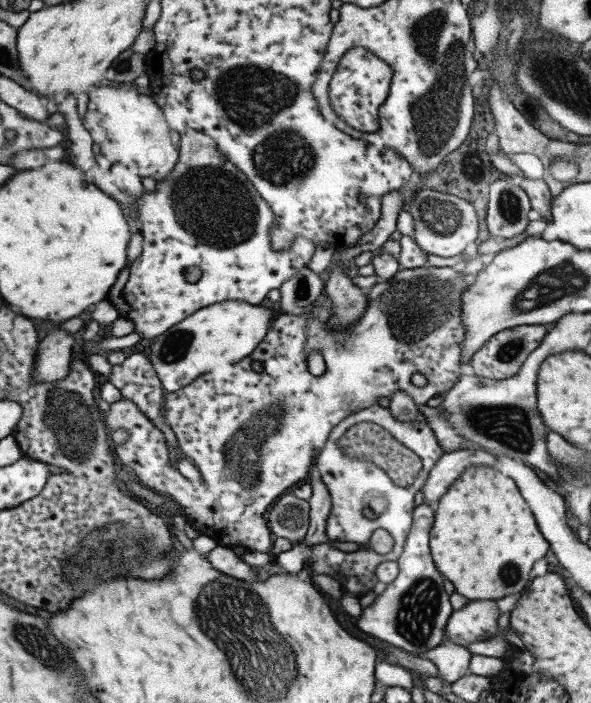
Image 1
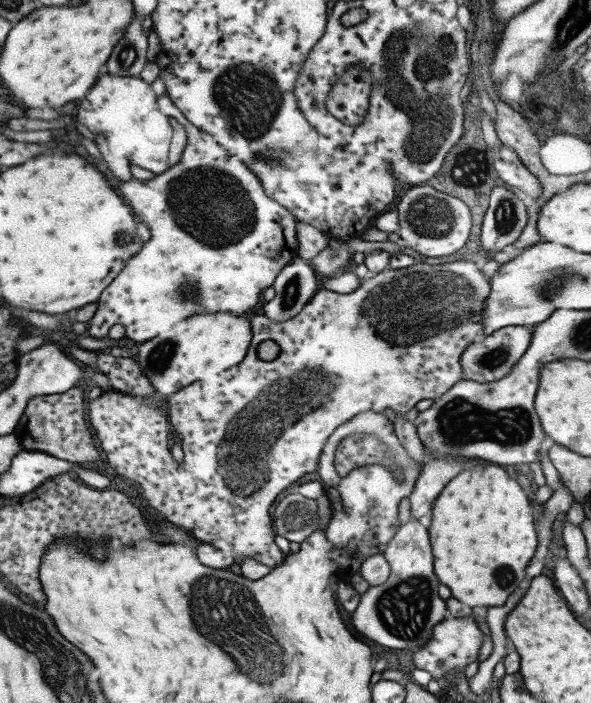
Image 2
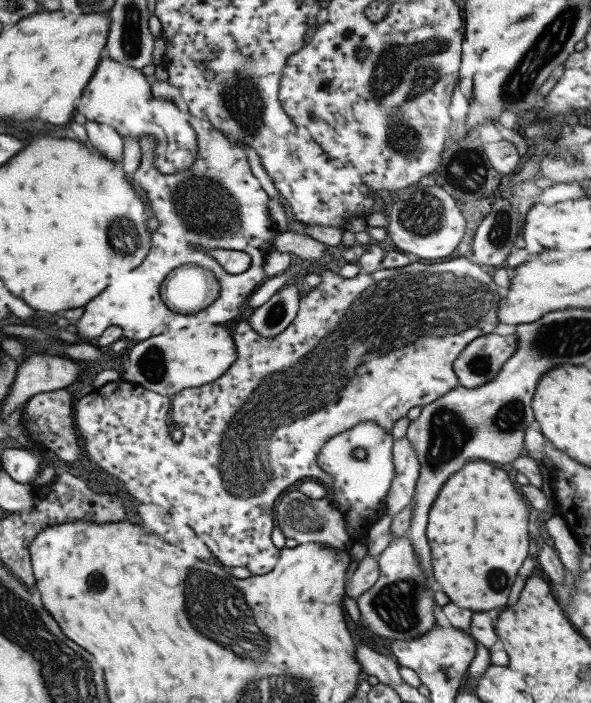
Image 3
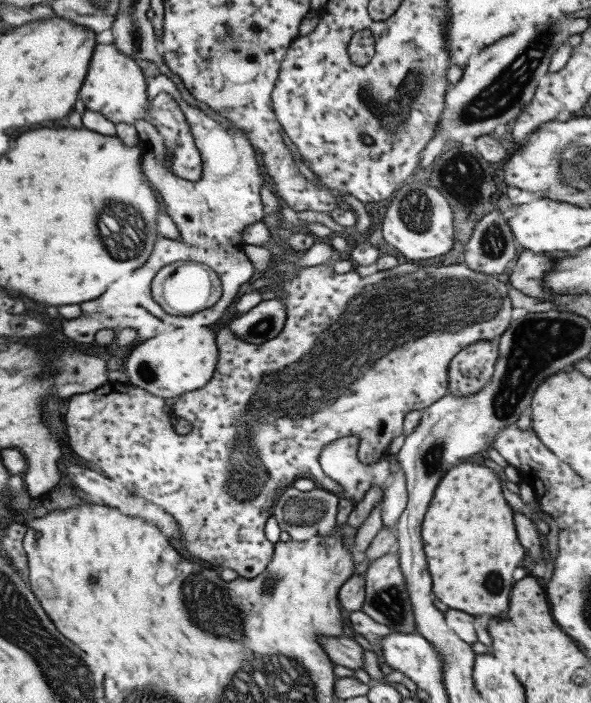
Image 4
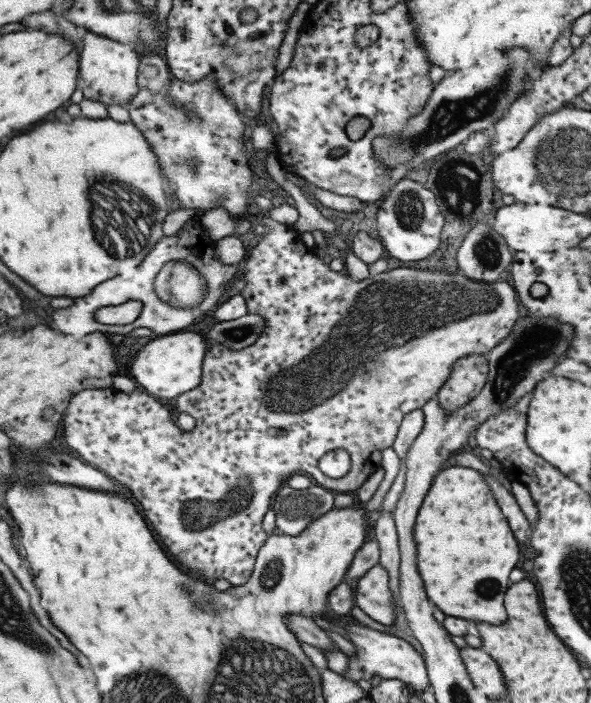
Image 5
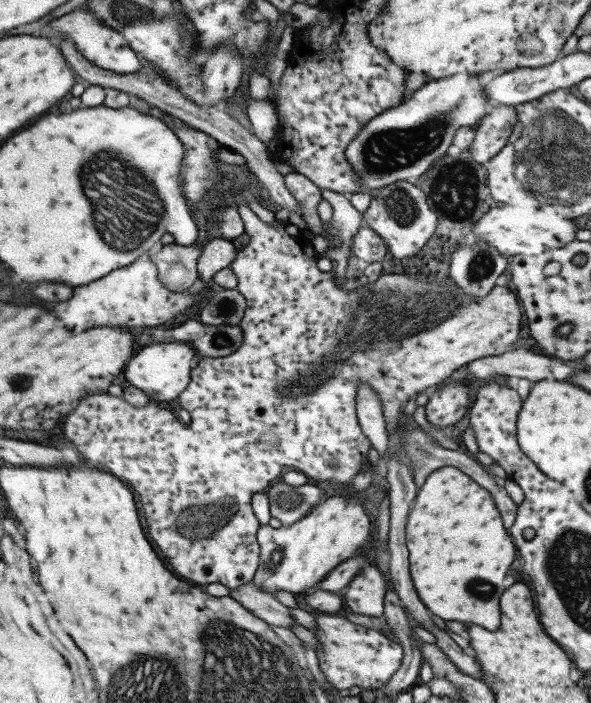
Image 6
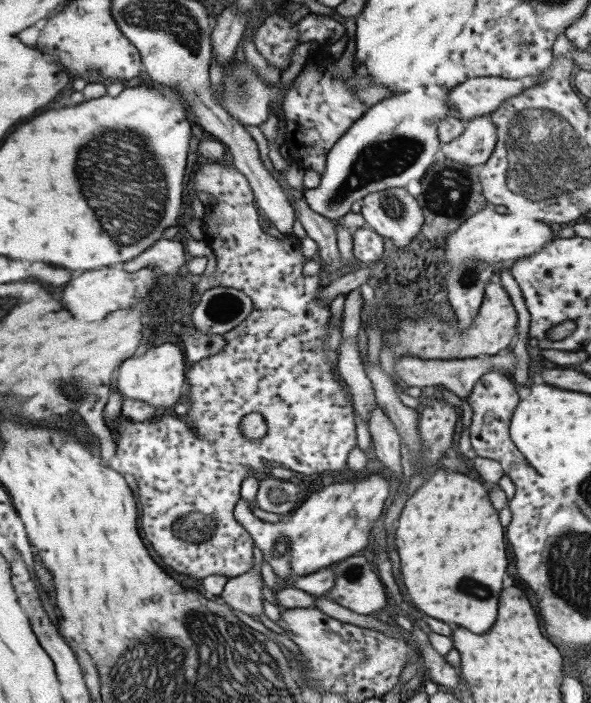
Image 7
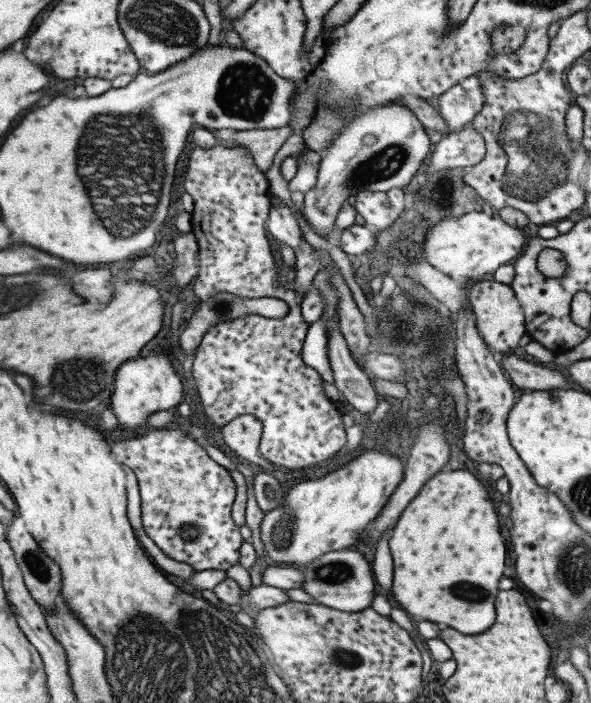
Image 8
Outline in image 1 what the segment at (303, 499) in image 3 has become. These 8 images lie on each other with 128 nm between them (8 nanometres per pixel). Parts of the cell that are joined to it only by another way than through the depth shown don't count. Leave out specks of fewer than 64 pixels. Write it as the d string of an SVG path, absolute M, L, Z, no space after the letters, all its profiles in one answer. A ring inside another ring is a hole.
M282 495L273 502L271 511L267 513L267 526L275 536L297 543L305 536L309 522L308 510L307 501L295 495Z

